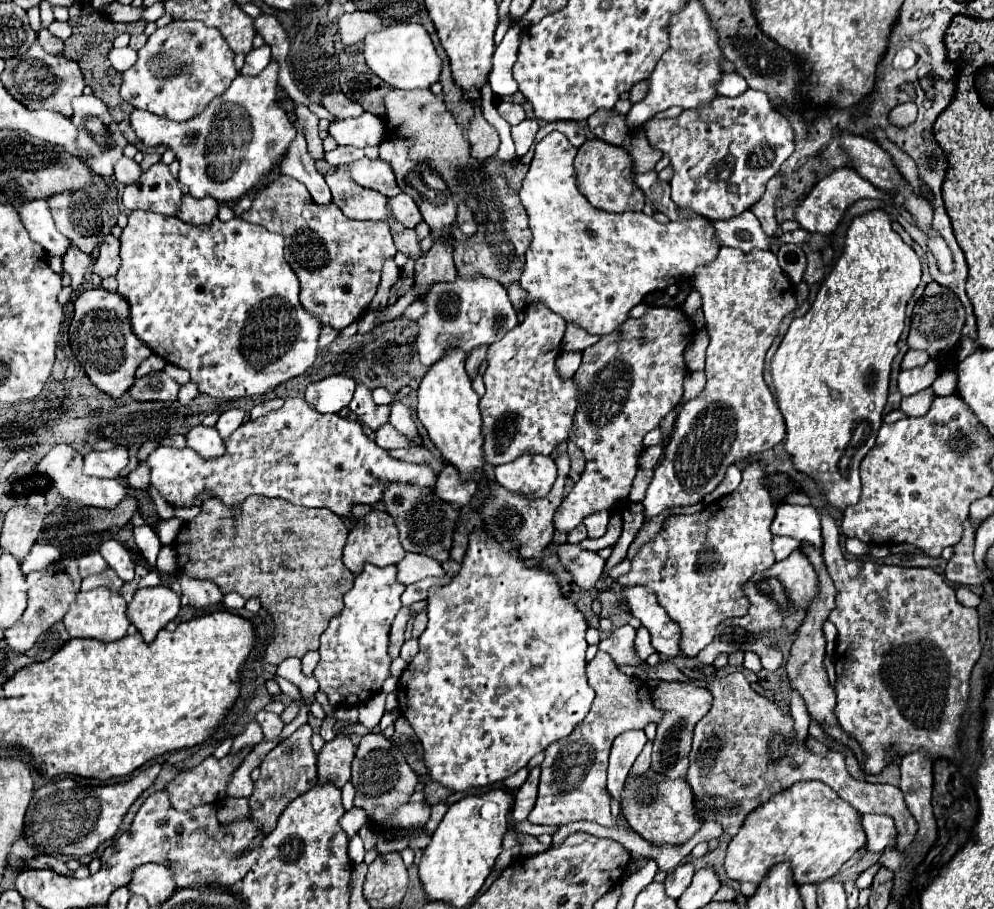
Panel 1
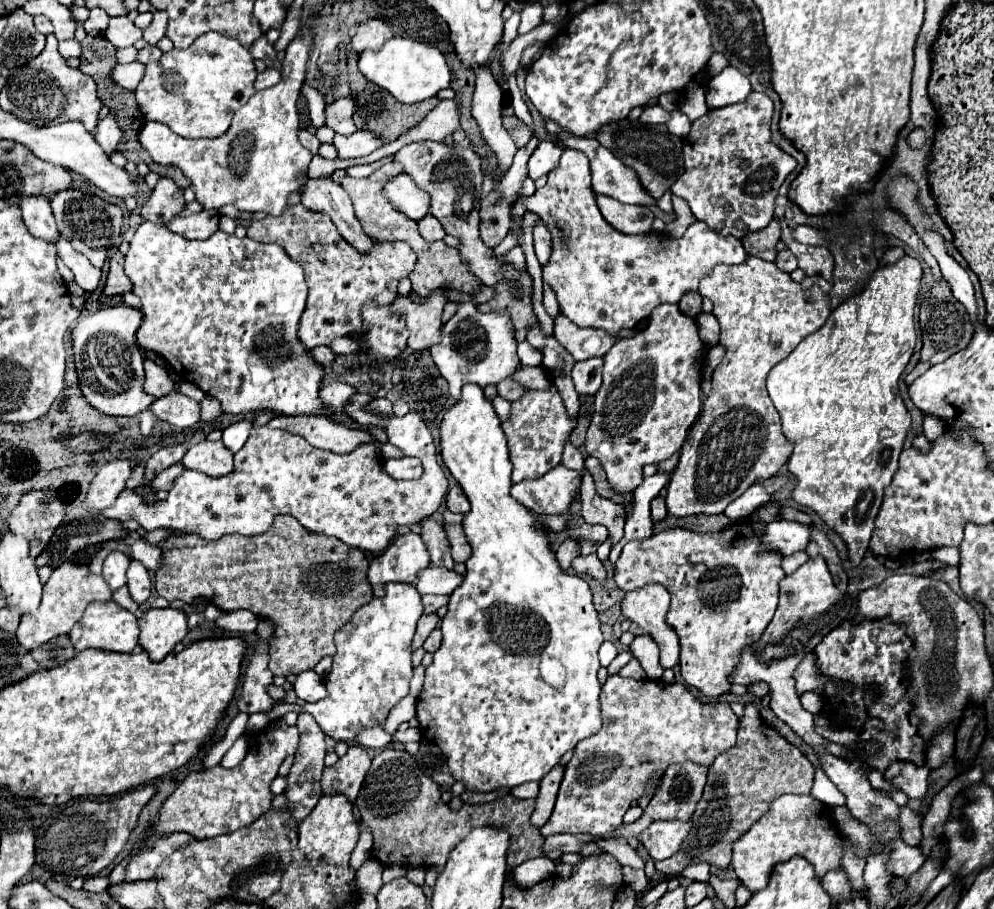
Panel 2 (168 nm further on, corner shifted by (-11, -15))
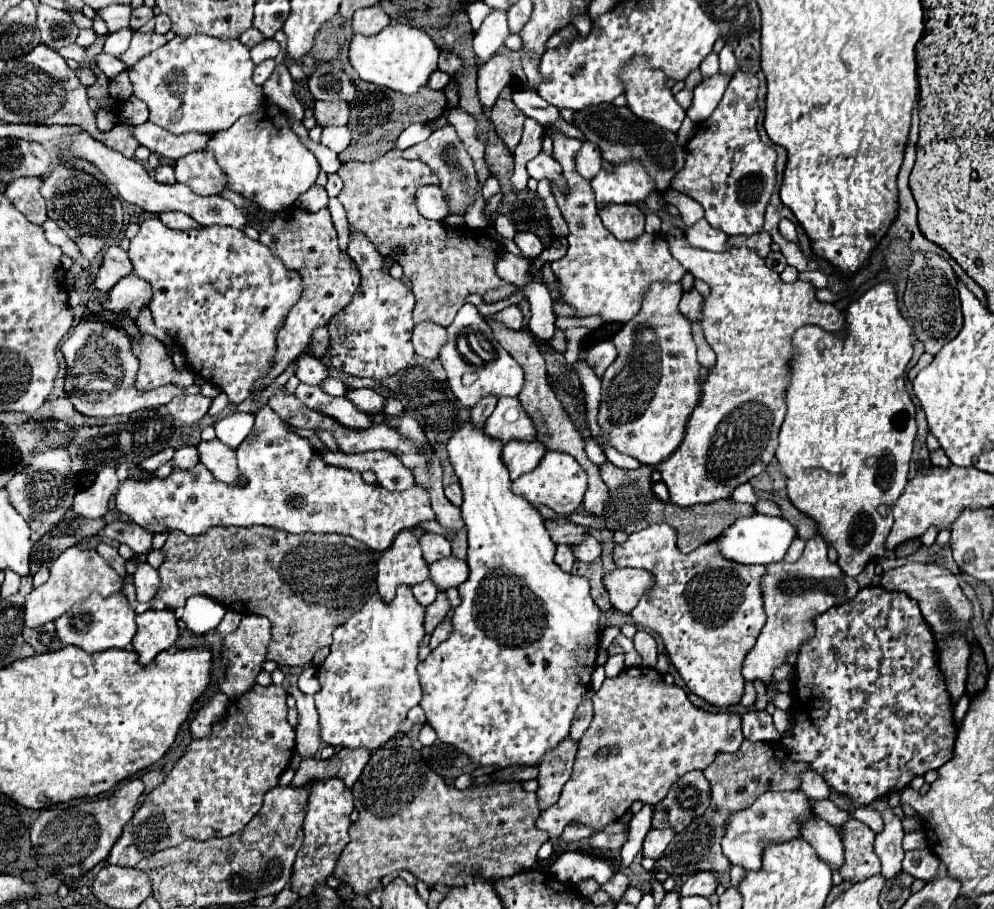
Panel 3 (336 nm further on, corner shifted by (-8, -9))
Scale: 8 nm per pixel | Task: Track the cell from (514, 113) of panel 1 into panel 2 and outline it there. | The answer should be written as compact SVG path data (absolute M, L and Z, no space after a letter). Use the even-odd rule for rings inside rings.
M505 116L503 124L505 124L507 132L511 134L511 138L513 138L513 142L515 142L517 148L525 146L533 138L533 130L525 122L521 122L517 116Z

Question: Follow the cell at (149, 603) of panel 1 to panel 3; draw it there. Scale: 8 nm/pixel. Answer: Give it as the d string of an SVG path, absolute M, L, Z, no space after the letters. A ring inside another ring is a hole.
M146 610L144 614L136 616L136 624L138 632L132 646L140 664L150 664L178 638L178 626L172 610Z

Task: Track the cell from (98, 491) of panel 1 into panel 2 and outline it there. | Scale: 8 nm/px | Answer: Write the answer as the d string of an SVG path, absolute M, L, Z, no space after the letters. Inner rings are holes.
M377 398L373 406L377 408L377 412L389 414L389 428L385 430L389 434L389 442L395 444L397 448L401 446L405 456L415 456L423 462L425 472L419 480L395 480L389 474L385 474L383 458L379 458L379 464L377 464L377 454L375 454L377 446L373 442L359 444L353 452L337 454L331 450L319 450L319 448L311 446L299 434L291 434L287 430L271 430L271 428L263 426L259 430L251 430L249 440L235 454L235 470L231 474L213 478L213 476L185 468L175 478L173 488L169 490L169 496L165 502L145 504L141 496L135 494L133 490L125 488L117 496L115 504L101 510L101 514L105 518L119 520L119 522L137 520L145 530L173 528L173 530L181 530L187 534L199 534L205 540L217 540L225 534L243 534L243 536L263 534L271 526L271 522L277 514L291 514L301 522L301 526L305 526L311 532L323 532L327 536L337 536L341 542L345 542L353 548L361 548L361 550L379 554L395 538L397 526L417 524L421 518L437 512L437 508L445 500L449 488L447 488L447 478L445 478L441 466L437 464L433 436L431 436L429 428L425 426L425 422L421 420L421 416L417 416L417 412L409 412L403 418L395 418L391 412L391 402L383 400L383 398Z

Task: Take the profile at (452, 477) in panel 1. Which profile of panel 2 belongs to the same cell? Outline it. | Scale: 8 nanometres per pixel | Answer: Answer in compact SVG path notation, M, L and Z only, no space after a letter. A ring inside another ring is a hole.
M457 484L449 490L449 494L447 494L445 502L447 502L447 508L449 508L451 512L455 512L455 514L467 514L467 512L469 512L469 508L471 508L471 506L469 506L467 496L463 494L461 486L457 486Z

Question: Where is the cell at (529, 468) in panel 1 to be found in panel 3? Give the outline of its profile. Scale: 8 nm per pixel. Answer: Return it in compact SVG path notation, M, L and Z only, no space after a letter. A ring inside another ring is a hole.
M548 450L544 454L542 462L532 472L522 474L518 480L512 482L512 492L522 494L534 506L546 504L556 514L568 516L582 504L582 498L584 498L584 492L586 492L586 472L570 454Z

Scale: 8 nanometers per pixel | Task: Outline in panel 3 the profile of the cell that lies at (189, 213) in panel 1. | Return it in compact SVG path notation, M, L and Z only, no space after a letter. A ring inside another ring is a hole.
M164 212L158 218L162 220L164 226L168 226L172 230L192 230L192 228L200 228L198 222L194 222L190 216L182 214L182 212Z

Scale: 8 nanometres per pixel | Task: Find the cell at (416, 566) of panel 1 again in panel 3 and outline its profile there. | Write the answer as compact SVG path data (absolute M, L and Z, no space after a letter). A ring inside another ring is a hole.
M456 556L442 558L430 566L430 580L436 582L436 588L448 590L452 586L460 586L468 578L470 570L466 560L460 560Z

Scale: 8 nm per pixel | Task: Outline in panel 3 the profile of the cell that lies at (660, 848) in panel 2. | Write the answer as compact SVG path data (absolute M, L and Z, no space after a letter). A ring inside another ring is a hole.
M652 828L644 840L644 846L642 846L642 854L646 858L652 858L652 860L658 860L662 858L666 846L670 844L670 840L674 838L674 830L670 828L662 828L662 830L656 830Z

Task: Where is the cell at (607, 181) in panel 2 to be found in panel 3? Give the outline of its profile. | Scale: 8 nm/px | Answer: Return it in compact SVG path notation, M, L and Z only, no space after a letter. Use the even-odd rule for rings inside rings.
M520 90L520 92L514 92L514 94L512 94L512 100L514 100L514 104L516 104L526 116L534 118L534 120L540 122L542 126L554 124L556 130L560 130L560 132L564 132L564 134L568 134L568 136L572 136L572 138L584 140L584 138L582 138L582 132L580 132L576 126L572 126L572 124L568 124L566 120L562 120L562 116L558 114L558 108L552 106L552 104L548 104L544 98L540 98L536 90Z

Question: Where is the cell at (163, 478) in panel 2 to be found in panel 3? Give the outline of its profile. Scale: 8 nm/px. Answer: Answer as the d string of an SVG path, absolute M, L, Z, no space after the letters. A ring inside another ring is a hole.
M184 446L184 448L176 450L176 454L174 454L174 468L186 470L186 468L194 468L198 462L200 462L200 458L198 458L198 450L194 446Z

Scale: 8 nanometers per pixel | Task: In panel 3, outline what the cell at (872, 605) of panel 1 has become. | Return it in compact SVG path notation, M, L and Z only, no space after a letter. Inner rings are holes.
M906 562L894 570L888 570L882 576L882 586L886 590L898 590L906 592L910 598L914 598L920 604L920 610L926 618L926 622L932 628L934 638L938 640L944 634L954 634L954 632L966 632L970 636L970 616L972 616L972 604L970 600L962 594L958 578L936 564L922 564L922 562Z

